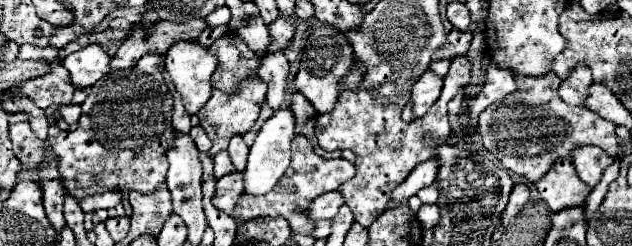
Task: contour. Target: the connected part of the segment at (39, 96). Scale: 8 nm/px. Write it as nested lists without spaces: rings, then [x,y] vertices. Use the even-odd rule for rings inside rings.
[[[48,63],[50,71],[46,75],[26,79],[22,81],[20,95],[32,99],[38,107],[50,107],[54,103],[72,103],[74,89],[72,83],[68,83],[68,71],[62,63]],[[56,79],[56,81],[54,81]]]

